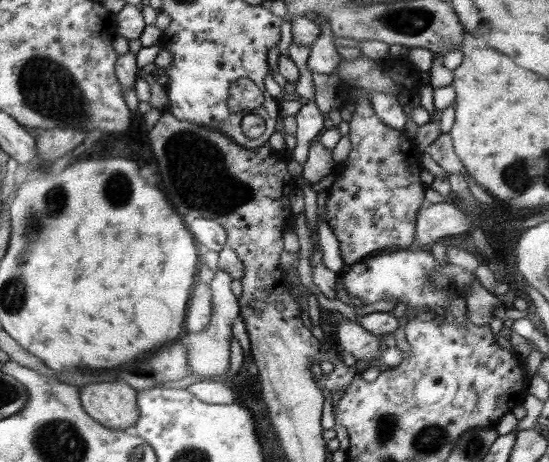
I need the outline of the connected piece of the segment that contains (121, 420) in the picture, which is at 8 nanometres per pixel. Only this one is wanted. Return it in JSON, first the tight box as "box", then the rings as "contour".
{"box":[79,383,138,431],"contour":[[[88,383],[79,395],[86,414],[114,431],[132,431],[138,422],[136,390],[126,383]]]}

